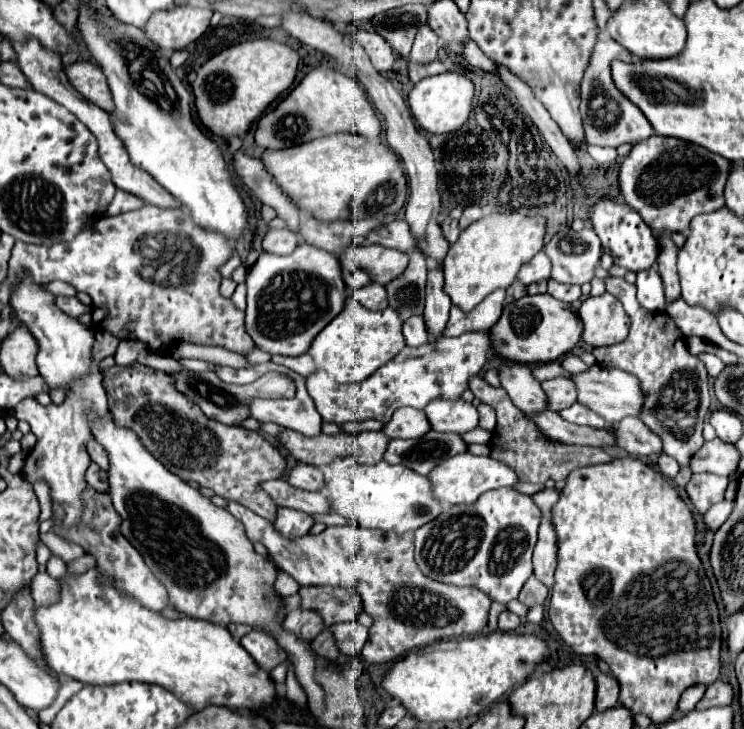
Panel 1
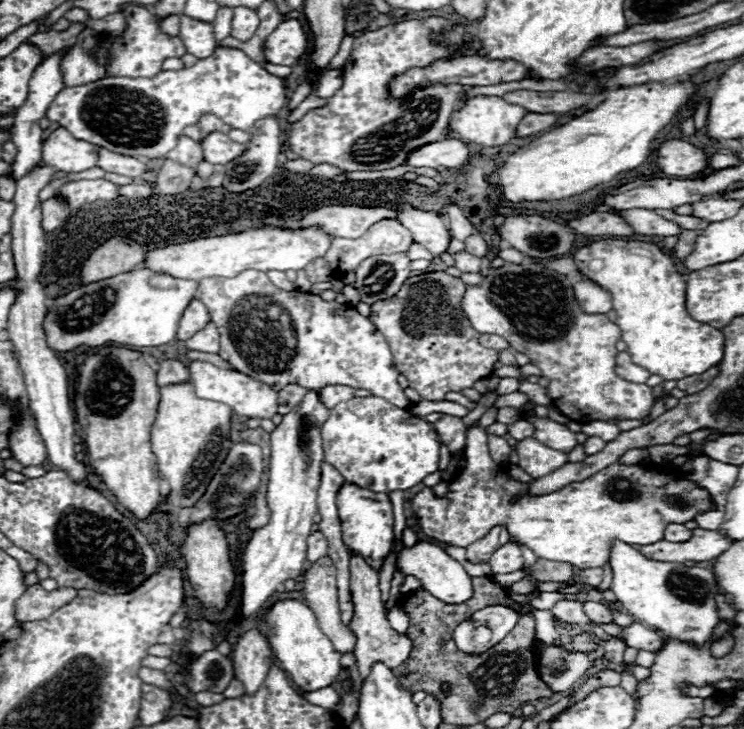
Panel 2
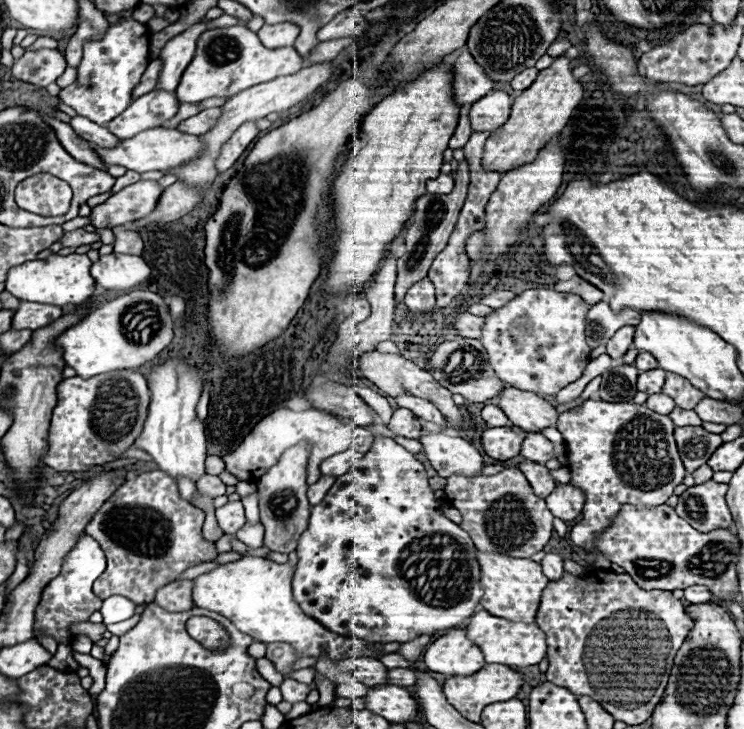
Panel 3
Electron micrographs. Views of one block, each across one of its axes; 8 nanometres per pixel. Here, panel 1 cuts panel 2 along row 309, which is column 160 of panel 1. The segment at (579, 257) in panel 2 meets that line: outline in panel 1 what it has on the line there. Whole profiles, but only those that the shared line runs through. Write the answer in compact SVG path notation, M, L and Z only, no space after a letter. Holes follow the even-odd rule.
M96 566L88 568L84 574L66 574L58 582L60 600L50 606L34 608L34 622L40 632L40 650L50 670L84 684L158 684L170 690L182 702L192 704L196 710L202 710L208 704L228 708L258 708L274 700L274 684L268 678L268 672L260 670L252 662L250 654L230 636L224 626L186 616L180 620L170 620L158 612L152 612L114 588L112 580L102 578Z

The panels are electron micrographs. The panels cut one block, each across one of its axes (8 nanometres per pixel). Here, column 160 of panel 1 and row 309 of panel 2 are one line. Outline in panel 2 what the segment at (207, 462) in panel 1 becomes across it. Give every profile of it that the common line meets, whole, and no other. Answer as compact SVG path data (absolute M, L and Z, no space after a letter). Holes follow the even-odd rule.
M428 272L408 278L394 298L372 306L370 320L390 344L398 372L410 380L410 388L424 400L440 402L448 392L472 388L476 380L488 378L498 362L498 352L480 344L480 334L462 310L464 292L466 284L460 278Z

